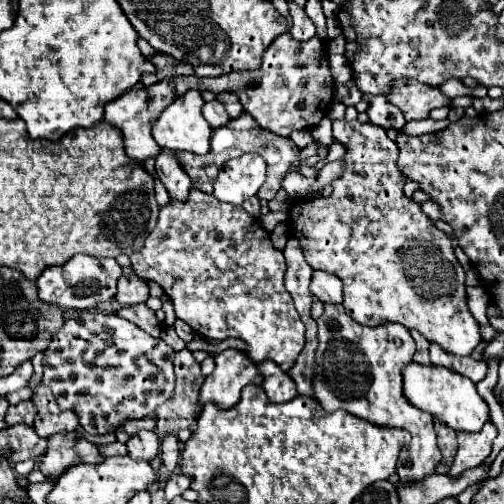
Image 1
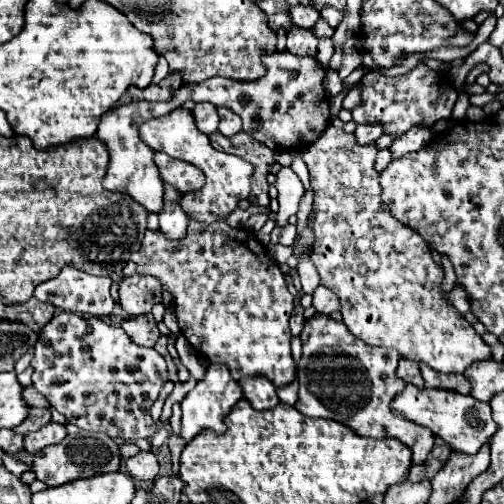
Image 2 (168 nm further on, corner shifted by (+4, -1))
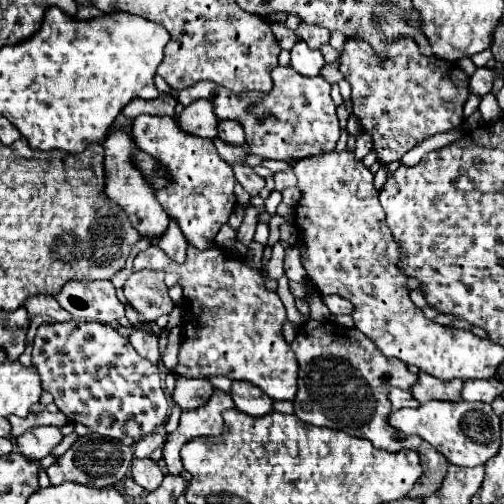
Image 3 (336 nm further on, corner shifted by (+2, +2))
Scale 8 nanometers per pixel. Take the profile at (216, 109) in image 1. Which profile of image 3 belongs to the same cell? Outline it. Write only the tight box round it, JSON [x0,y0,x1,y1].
[179,100,219,138]

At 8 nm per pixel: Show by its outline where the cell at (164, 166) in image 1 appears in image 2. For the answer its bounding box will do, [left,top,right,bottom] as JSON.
[159,185,189,241]

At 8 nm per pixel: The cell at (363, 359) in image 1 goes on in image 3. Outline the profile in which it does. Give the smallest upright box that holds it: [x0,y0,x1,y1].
[291,320,423,452]

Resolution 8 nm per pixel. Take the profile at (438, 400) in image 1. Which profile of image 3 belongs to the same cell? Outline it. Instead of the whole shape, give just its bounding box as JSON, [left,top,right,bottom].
[389,400,499,466]

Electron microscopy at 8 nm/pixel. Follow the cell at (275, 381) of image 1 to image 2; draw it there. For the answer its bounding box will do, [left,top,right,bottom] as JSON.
[239,377,279,411]

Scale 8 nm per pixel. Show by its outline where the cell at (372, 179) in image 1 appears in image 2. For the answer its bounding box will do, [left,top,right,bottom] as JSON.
[303,125,491,373]

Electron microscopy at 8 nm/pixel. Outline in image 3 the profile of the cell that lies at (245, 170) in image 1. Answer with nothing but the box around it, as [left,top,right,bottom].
[131,114,237,250]

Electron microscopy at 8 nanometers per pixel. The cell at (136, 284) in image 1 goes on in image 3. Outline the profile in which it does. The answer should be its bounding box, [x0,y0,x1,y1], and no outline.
[125,270,173,322]

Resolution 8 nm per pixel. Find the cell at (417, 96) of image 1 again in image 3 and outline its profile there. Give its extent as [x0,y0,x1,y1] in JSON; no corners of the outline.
[341,38,469,162]

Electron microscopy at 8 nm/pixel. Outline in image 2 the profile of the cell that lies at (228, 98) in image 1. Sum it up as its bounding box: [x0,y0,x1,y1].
[219,107,241,137]

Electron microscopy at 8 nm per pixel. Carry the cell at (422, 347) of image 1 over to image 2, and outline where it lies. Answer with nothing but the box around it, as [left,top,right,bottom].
[397,359,423,389]

